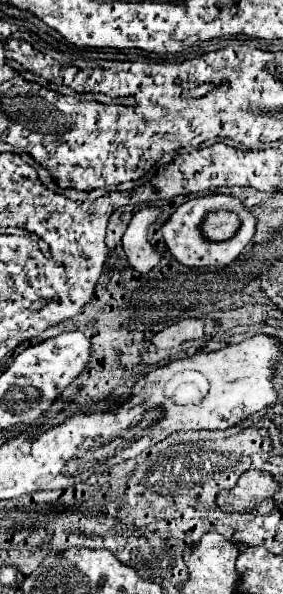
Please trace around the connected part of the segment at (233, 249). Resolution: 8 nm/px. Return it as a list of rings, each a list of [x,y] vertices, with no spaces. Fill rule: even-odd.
[[[205,194],[205,196],[191,198],[191,200],[183,202],[183,204],[169,216],[169,220],[163,224],[163,238],[165,238],[165,246],[169,248],[169,252],[173,254],[173,258],[179,260],[179,262],[185,264],[185,266],[223,266],[223,264],[231,264],[231,262],[241,254],[241,250],[253,240],[255,226],[257,226],[255,216],[253,216],[253,214],[243,206],[243,202],[237,200],[235,196],[229,196],[229,194]],[[219,208],[237,212],[237,214],[241,216],[241,228],[239,228],[239,232],[235,234],[235,238],[231,238],[231,240],[227,240],[227,242],[207,242],[207,240],[203,240],[203,236],[201,236],[199,224],[201,224],[203,218],[207,216],[207,212],[219,210]]]

